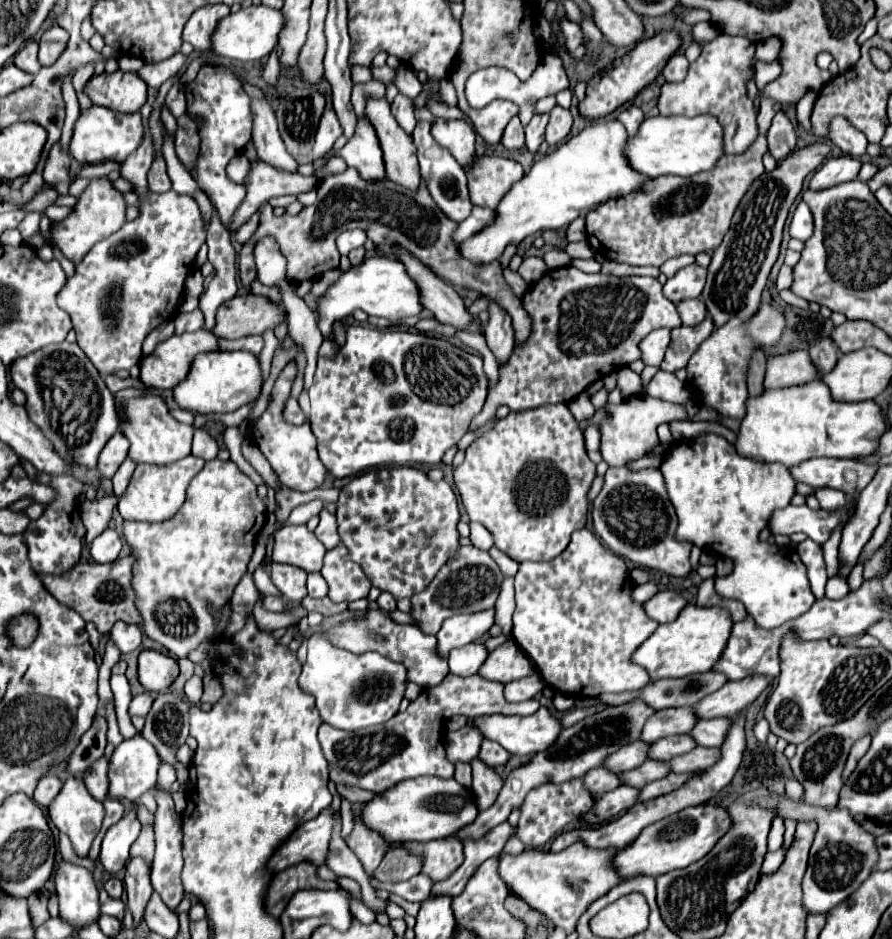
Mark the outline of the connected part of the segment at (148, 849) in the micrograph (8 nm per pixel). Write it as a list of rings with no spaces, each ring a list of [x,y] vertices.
[[[142,824],[142,832],[138,836],[138,840],[132,844],[130,848],[130,856],[146,856],[148,860],[152,860],[154,856],[154,830],[150,824]]]

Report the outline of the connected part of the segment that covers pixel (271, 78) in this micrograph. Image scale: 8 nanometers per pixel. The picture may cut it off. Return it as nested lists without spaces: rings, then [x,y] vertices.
[[[274,48],[270,53],[269,60],[263,71],[264,80],[272,87],[276,87],[278,77],[280,76],[279,56],[277,48]]]

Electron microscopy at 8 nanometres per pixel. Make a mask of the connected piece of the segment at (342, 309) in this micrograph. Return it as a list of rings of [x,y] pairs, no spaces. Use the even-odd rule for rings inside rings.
[[[372,256],[364,260],[360,266],[352,266],[350,270],[342,272],[338,282],[334,282],[328,292],[320,298],[318,304],[318,314],[320,322],[318,328],[322,336],[330,336],[332,324],[336,320],[346,318],[348,314],[354,312],[354,308],[364,310],[368,316],[380,316],[388,320],[396,318],[406,318],[406,316],[420,316],[422,306],[420,306],[420,292],[414,282],[414,278],[404,270],[406,266],[392,258],[392,256]]]

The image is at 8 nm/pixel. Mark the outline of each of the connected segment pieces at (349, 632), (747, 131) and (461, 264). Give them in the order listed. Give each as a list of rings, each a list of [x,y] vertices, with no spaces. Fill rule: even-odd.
[[[368,608],[366,616],[362,616],[362,620],[358,620],[358,624],[354,624],[354,620],[346,620],[346,624],[338,624],[338,628],[326,628],[326,630],[322,630],[322,634],[330,636],[330,642],[336,648],[344,648],[344,650],[350,650],[356,654],[374,650],[390,660],[398,660],[400,664],[406,664],[408,680],[416,682],[422,688],[440,684],[444,680],[444,676],[448,674],[448,662],[436,656],[436,636],[424,634],[418,626],[406,626],[406,624],[394,622],[382,610]]]
[[[720,34],[712,42],[702,46],[702,54],[690,64],[688,76],[676,84],[664,84],[658,98],[658,112],[662,116],[698,116],[712,114],[724,128],[724,150],[726,154],[744,152],[758,136],[754,104],[748,98],[746,84],[754,78],[756,46],[744,36]]]
[[[348,168],[342,174],[328,176],[326,180],[320,182],[318,186],[318,200],[312,206],[302,208],[296,216],[282,214],[274,216],[272,206],[264,204],[262,216],[260,216],[260,226],[254,232],[254,236],[244,244],[240,252],[240,278],[246,286],[256,278],[256,266],[254,266],[254,244],[262,236],[274,236],[276,242],[280,244],[282,254],[288,260],[288,276],[292,282],[302,282],[302,280],[312,280],[320,276],[326,270],[338,268],[340,254],[336,250],[336,238],[344,230],[354,230],[362,228],[366,230],[368,238],[376,244],[376,250],[384,254],[394,254],[396,248],[404,248],[422,264],[430,266],[438,276],[450,280],[456,286],[466,286],[482,292],[490,300],[498,300],[498,306],[506,310],[512,318],[512,328],[514,328],[514,338],[516,346],[522,344],[526,336],[532,332],[530,316],[526,316],[526,310],[522,308],[522,300],[512,292],[508,282],[502,276],[502,266],[498,260],[482,266],[474,266],[472,260],[464,260],[460,246],[454,244],[454,232],[456,232],[456,222],[452,222],[432,200],[424,180],[420,180],[420,186],[416,190],[402,188],[390,180],[376,180],[368,182],[358,176],[354,168]]]

